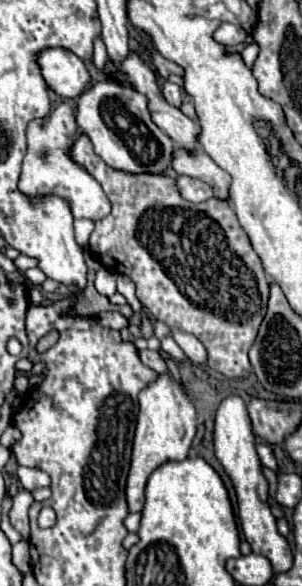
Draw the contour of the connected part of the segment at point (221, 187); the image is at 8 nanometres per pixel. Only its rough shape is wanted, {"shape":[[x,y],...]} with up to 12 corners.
{"shape":[[204,150],[174,152],[172,168],[210,184],[216,198],[230,198],[230,174]]}

